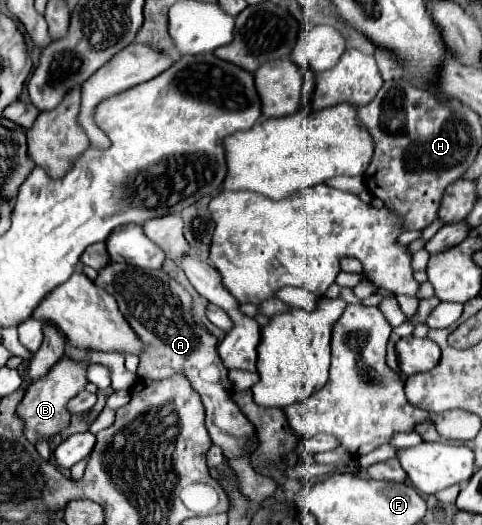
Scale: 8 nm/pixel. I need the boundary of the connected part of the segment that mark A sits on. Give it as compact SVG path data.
M110 261L104 269L100 269L96 285L108 291L116 301L130 323L138 339L144 343L144 351L140 353L140 361L156 361L156 365L140 365L142 379L158 379L172 377L176 373L186 375L202 397L206 409L206 429L212 437L214 445L224 449L226 457L238 457L244 453L246 437L254 433L254 425L246 419L246 415L234 403L230 389L232 381L228 379L228 371L218 355L218 341L210 331L196 321L194 299L174 277L158 271L146 271L128 263Z

